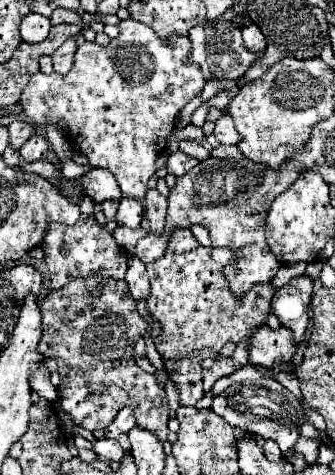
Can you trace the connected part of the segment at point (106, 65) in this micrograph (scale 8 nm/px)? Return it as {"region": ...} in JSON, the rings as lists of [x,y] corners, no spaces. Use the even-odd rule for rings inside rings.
{"region":[[[126,19],[120,23],[120,35],[102,47],[94,41],[84,41],[74,59],[74,67],[66,73],[36,73],[20,95],[24,115],[40,129],[64,121],[68,127],[68,139],[76,143],[82,135],[82,153],[90,159],[90,167],[106,167],[114,173],[124,197],[144,199],[148,179],[156,173],[154,161],[166,149],[168,137],[176,127],[176,117],[182,107],[204,89],[206,81],[200,67],[190,57],[190,41],[182,35],[160,39],[148,25]]]}

